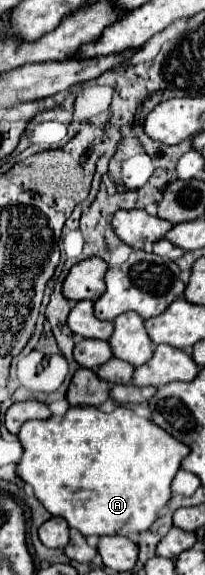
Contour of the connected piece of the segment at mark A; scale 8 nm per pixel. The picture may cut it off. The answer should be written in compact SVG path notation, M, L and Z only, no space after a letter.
M118 405L114 411L110 413L104 413L96 407L70 407L68 413L64 417L50 417L46 421L26 421L20 431L18 431L18 439L24 447L24 455L16 467L16 475L34 489L34 495L36 499L46 507L46 511L52 515L52 517L62 517L68 521L68 527L72 529L78 529L84 537L88 535L128 535L128 533L140 533L140 531L146 531L150 529L150 525L156 521L156 513L170 501L170 483L176 475L176 471L180 469L180 461L188 455L188 447L176 439L170 439L170 435L166 431L162 431L158 425L154 425L150 419L144 419L144 417L138 417L134 415L128 407L122 407Z

